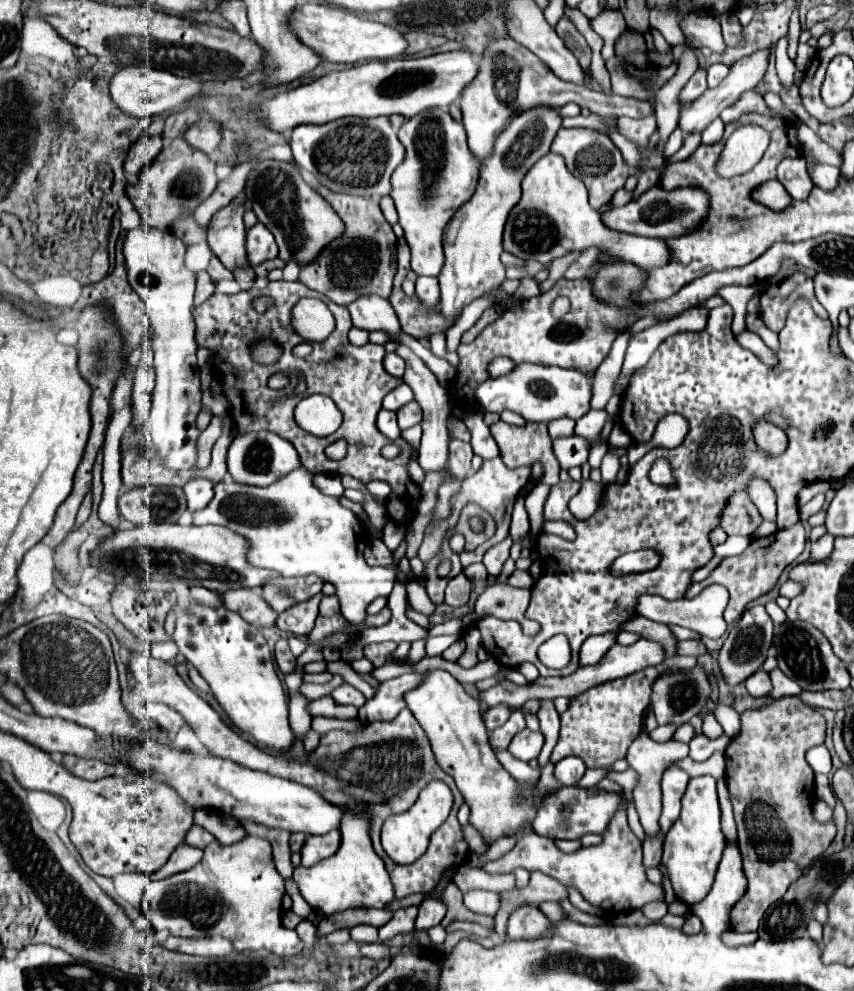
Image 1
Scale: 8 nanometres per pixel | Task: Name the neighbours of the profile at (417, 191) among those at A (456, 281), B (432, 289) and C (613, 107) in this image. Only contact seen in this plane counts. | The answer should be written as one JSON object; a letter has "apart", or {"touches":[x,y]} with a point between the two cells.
{"A":{"touches":[451,219]},"B":{"touches":[428,276]},"C":{"touches":[468,146]}}

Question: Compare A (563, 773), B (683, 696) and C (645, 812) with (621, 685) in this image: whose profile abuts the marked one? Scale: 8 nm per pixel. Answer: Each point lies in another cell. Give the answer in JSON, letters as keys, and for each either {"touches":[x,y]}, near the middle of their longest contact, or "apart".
{"A":{"touches":[575,756]},"B":{"touches":[651,687]},"C":{"touches":[630,744]}}

